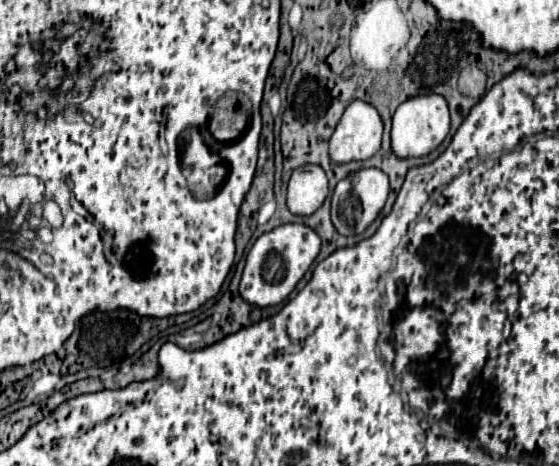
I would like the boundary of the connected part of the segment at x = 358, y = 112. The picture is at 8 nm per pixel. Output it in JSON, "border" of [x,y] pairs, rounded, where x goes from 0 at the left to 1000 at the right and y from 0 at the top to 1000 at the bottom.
{"border":[[[635,215],[617,236],[589,300],[589,339],[599,352],[660,343],[682,313],[682,288],[685,262],[678,240],[664,223]]]}

